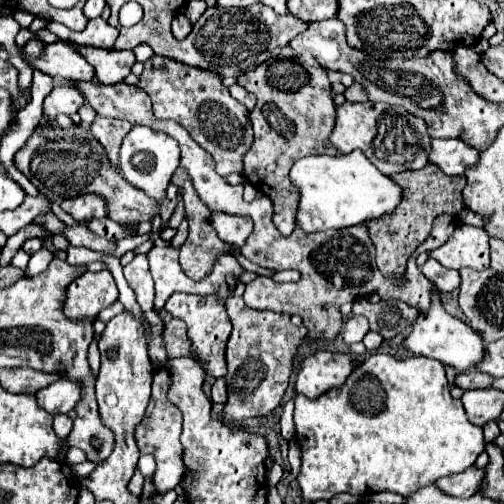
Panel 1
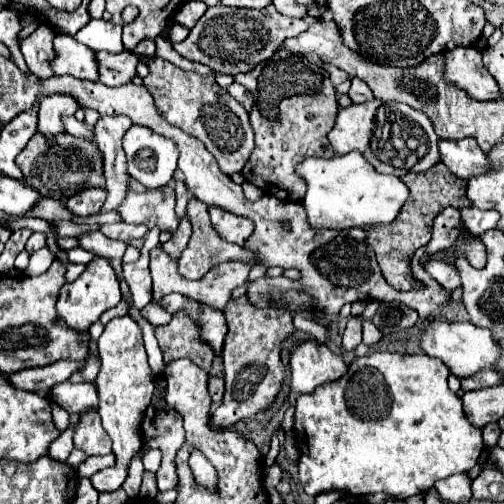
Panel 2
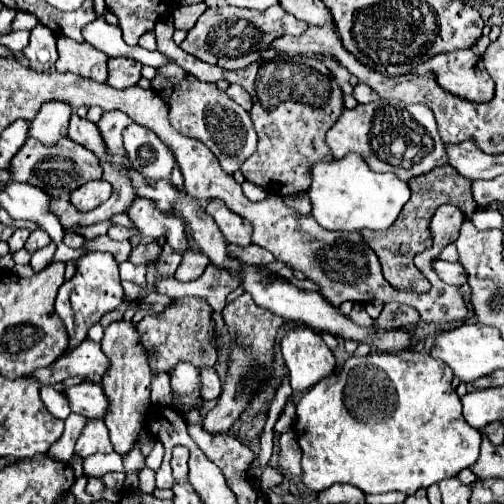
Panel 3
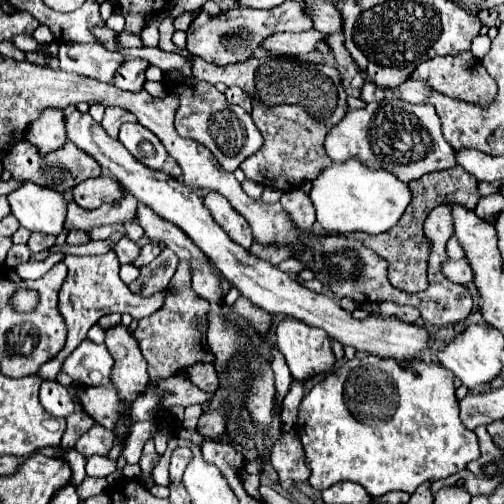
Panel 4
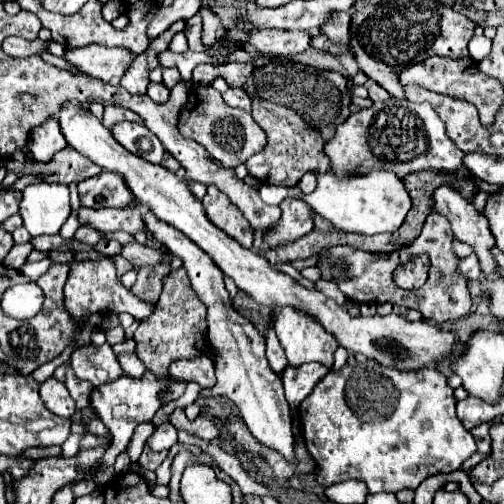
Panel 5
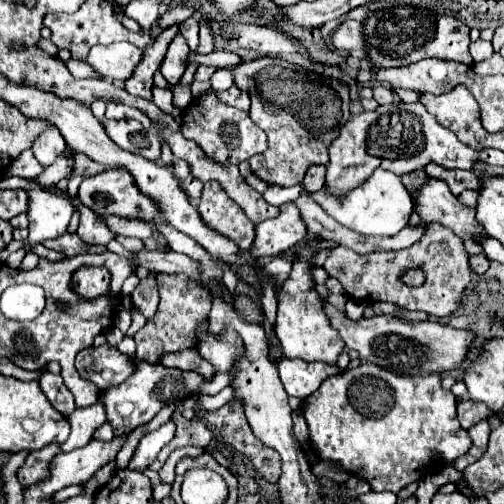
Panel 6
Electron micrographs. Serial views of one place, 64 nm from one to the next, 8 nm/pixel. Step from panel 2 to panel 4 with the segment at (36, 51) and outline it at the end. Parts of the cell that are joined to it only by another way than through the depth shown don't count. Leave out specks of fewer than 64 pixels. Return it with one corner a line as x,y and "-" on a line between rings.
38,26
38,28
32,32
32,38
34,38
38,44
42,44
42,46
48,46
48,44
54,42
54,36
52,36
52,32
50,32
46,26

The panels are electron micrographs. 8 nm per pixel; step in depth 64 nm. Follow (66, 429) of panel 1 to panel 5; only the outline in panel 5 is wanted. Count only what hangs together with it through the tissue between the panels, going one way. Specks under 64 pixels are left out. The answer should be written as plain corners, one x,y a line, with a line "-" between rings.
48,378
44,384
40,384
40,398
42,398
44,406
50,412
54,412
56,416
70,418
76,412
72,396
68,394
66,386
62,382
58,382
56,378

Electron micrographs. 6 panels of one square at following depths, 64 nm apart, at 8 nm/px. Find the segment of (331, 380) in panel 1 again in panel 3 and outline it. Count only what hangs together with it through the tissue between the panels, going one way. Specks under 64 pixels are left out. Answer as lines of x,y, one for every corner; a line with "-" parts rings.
294,326
282,340
282,354
290,370
290,386
304,392
336,370
336,358
320,334
306,326

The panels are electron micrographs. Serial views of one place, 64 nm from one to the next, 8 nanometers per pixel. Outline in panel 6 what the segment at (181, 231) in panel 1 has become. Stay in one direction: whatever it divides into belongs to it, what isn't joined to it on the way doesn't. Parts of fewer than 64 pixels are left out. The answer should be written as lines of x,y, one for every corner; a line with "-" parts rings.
150,272
132,292
134,304
146,318
152,318
158,306
158,286
156,286
156,272

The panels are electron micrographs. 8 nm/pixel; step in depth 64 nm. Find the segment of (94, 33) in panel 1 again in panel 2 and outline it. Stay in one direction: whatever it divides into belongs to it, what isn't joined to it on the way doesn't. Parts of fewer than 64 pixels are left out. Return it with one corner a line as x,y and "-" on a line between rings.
102,18
90,20
90,24
84,26
74,38
92,50
108,50
108,52
124,50
120,40
120,26
114,26
112,22
106,22

